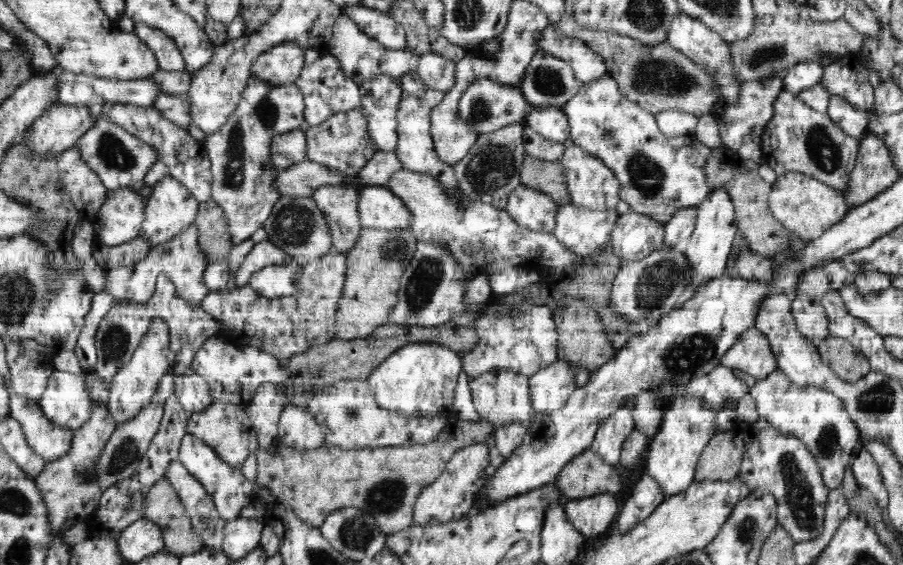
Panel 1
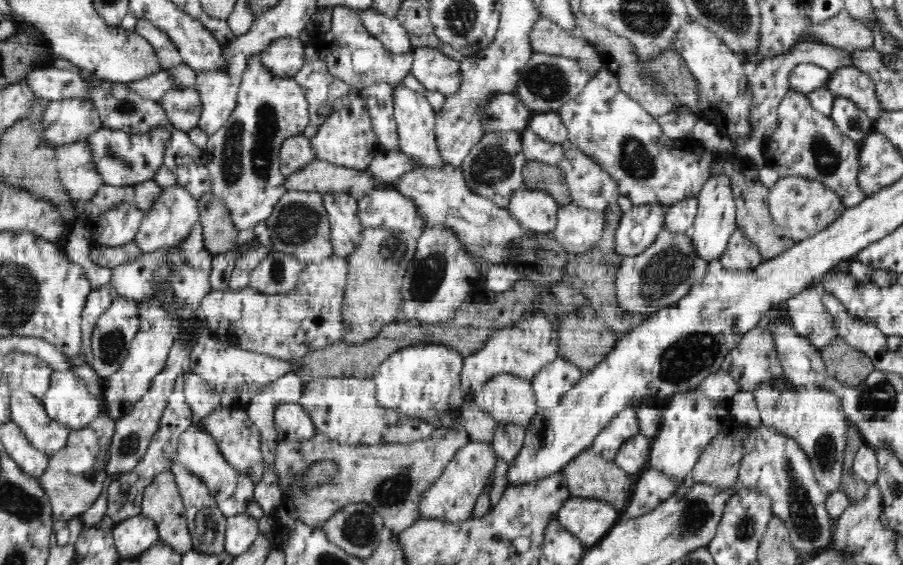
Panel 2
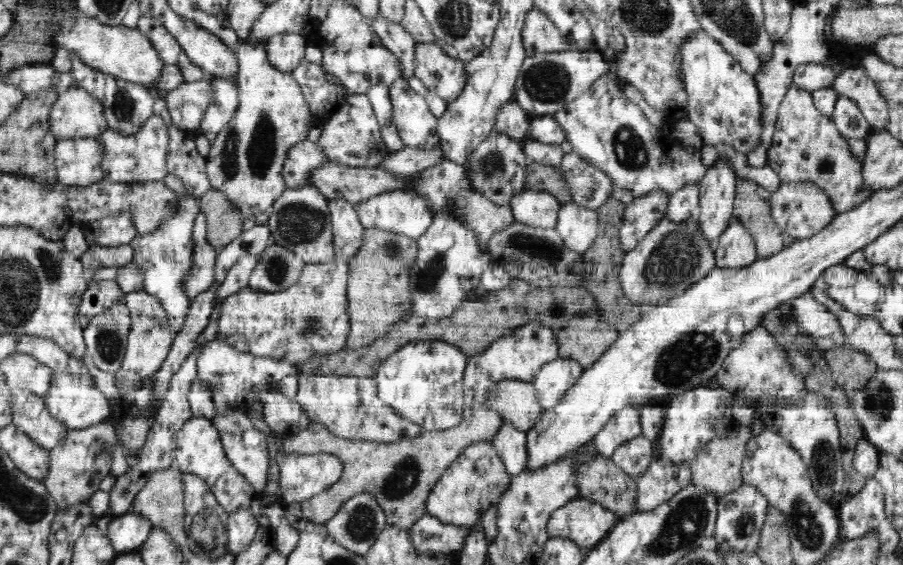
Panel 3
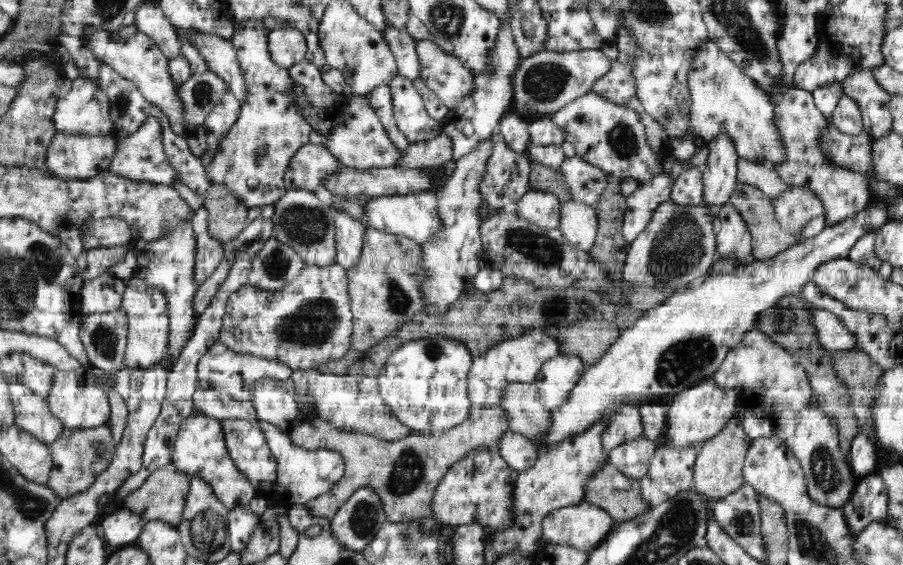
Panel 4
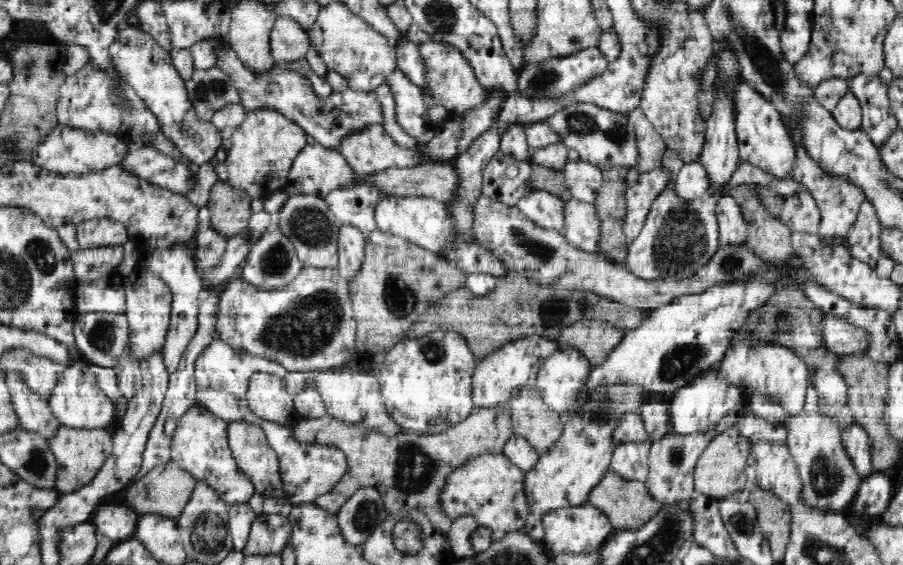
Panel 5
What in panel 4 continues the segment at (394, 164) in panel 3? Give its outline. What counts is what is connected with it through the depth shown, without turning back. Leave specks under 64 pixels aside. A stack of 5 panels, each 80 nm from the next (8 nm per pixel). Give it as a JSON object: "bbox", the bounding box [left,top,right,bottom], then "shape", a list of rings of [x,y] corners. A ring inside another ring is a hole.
{"bbox":[398,132,453,170],"shape":[[[440,132],[437,137],[424,143],[412,143],[402,151],[402,155],[398,168],[428,170],[440,168],[445,163],[453,161],[450,136]]]}

